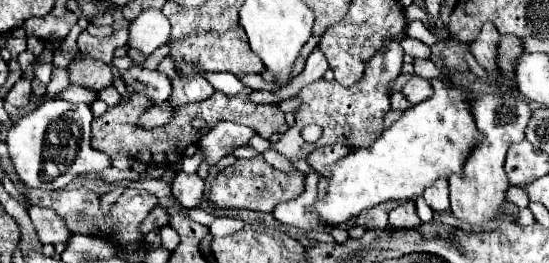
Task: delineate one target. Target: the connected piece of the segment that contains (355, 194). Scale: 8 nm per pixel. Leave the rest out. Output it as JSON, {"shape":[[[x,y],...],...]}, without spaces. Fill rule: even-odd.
{"shape":[[[432,81],[432,87],[434,87],[434,95],[410,107],[390,129],[382,131],[382,135],[374,141],[374,145],[360,151],[352,151],[330,165],[330,171],[326,175],[326,183],[328,183],[326,195],[322,199],[316,199],[316,203],[310,207],[310,211],[314,211],[322,223],[338,227],[380,203],[420,197],[422,191],[428,185],[432,185],[438,177],[448,177],[452,173],[462,175],[462,165],[468,157],[466,153],[470,153],[470,149],[482,139],[482,135],[474,125],[470,105],[466,103],[468,95],[462,89],[448,87],[442,81]]]}

